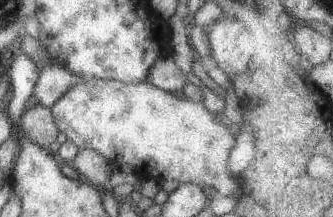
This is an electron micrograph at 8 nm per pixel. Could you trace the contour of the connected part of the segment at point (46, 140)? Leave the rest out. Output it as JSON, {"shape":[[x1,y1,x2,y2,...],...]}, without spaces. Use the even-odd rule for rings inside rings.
{"shape":[[41,105,24,112,18,131,46,149,57,140,59,134,51,110]]}

